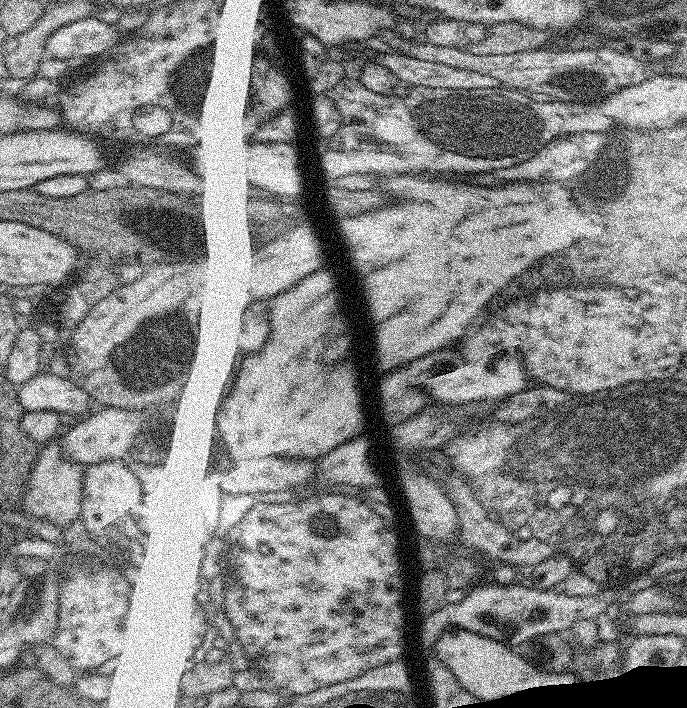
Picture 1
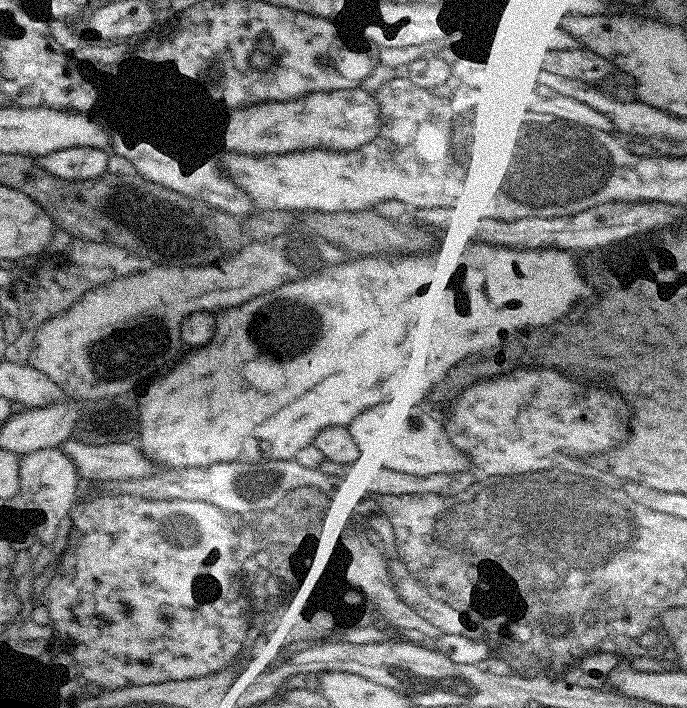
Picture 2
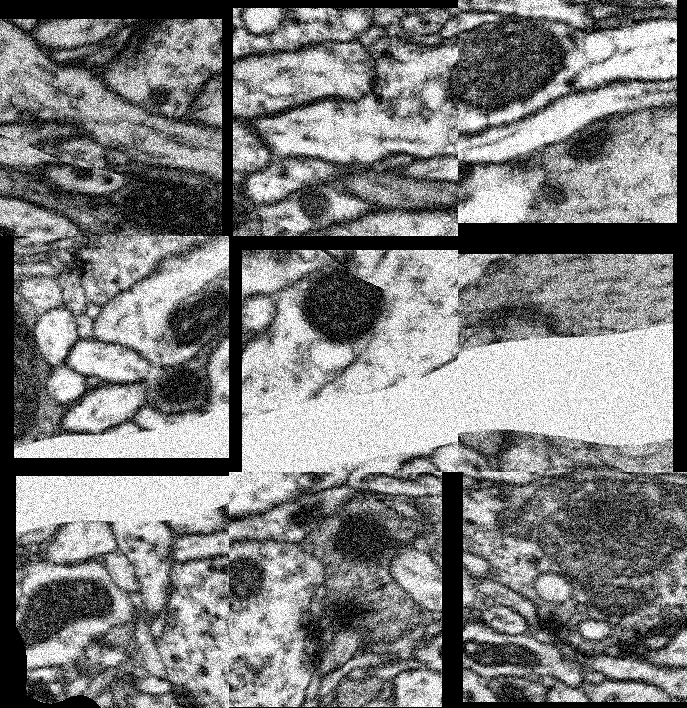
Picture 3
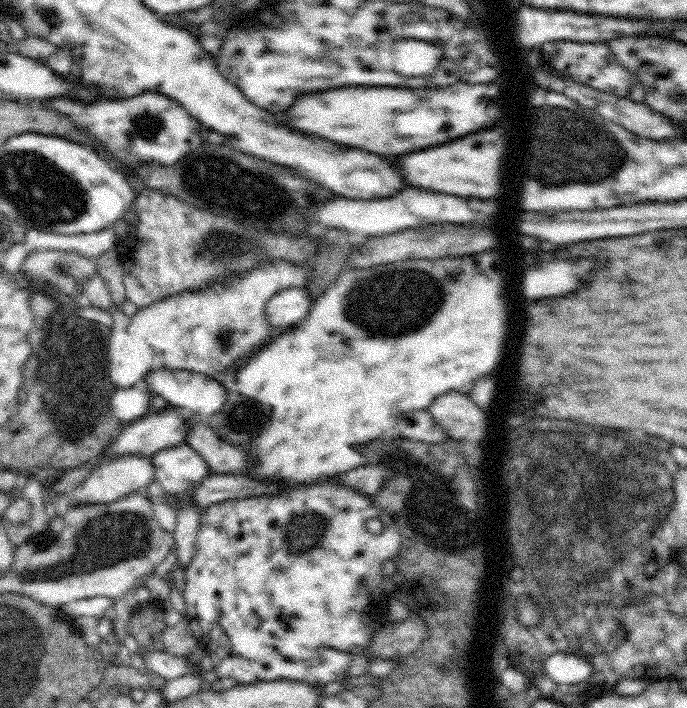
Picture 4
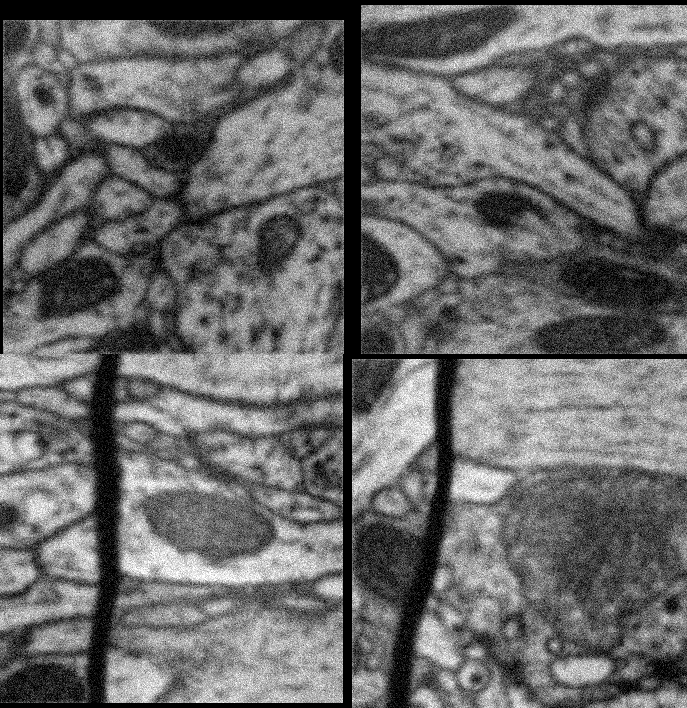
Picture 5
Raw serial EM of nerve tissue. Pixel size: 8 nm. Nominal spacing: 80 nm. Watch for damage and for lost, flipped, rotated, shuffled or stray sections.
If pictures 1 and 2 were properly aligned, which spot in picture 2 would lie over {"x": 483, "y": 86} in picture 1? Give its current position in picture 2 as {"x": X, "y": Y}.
{"x": 577, "y": 121}

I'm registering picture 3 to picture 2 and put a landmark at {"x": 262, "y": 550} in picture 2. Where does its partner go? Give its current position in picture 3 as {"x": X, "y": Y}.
{"x": 322, "y": 580}

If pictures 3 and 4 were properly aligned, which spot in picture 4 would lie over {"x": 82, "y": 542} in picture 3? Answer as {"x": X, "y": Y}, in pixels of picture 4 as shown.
{"x": 128, "y": 476}

